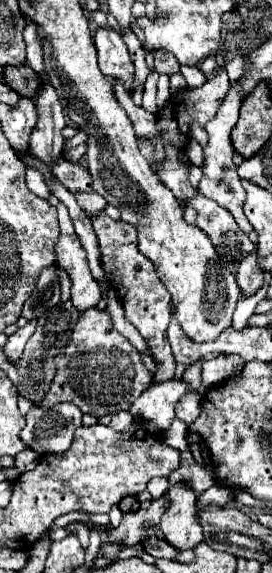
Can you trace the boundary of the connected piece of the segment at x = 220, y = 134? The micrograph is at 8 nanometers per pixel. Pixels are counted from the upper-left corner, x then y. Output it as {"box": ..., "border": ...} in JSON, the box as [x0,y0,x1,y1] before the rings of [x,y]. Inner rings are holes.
{"box":[199,87,253,233],"border":[[[235,87],[233,91],[229,91],[227,97],[225,97],[225,101],[221,103],[221,109],[219,109],[219,113],[215,115],[215,119],[213,119],[209,125],[205,125],[207,135],[209,135],[209,141],[207,141],[207,147],[203,149],[205,161],[203,161],[203,167],[201,167],[201,169],[203,169],[203,177],[201,177],[201,181],[199,181],[199,191],[201,191],[205,197],[213,199],[217,205],[225,207],[225,209],[235,217],[239,229],[241,229],[243,233],[249,233],[253,227],[249,225],[247,217],[243,215],[245,189],[243,189],[241,177],[237,175],[237,169],[235,169],[235,165],[233,165],[233,145],[231,145],[231,131],[233,131],[233,125],[235,125],[237,119],[239,119],[239,105],[241,105],[241,97],[239,97],[237,93],[239,93],[237,87]]]}

